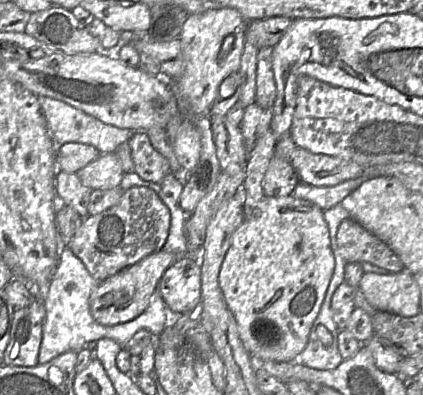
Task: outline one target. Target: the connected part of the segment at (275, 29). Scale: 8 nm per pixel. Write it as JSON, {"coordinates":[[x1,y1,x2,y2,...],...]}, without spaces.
{"coordinates":[[283,16,249,21,246,29,246,41,251,42,260,50,273,47,285,34,292,19]]}

